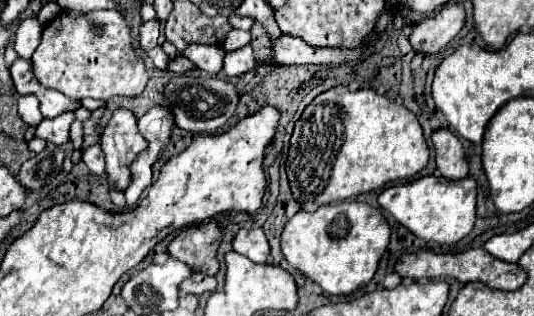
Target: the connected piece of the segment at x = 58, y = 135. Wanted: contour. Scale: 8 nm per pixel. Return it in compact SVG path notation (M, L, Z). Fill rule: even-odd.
M63 112L57 118L51 120L43 120L37 128L35 128L35 136L43 136L47 142L55 142L55 144L63 144L69 138L69 126L73 122L73 114Z

